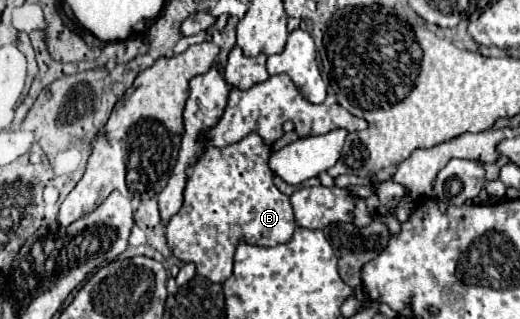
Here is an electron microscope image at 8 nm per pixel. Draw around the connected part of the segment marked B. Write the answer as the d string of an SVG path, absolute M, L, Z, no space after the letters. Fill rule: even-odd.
M249 133L245 139L223 149L209 145L197 159L185 187L183 207L165 227L167 245L173 249L173 255L183 263L195 263L197 275L213 283L223 283L231 275L239 239L265 247L291 239L295 231L293 209L289 197L273 183L269 169L271 151L271 145L257 133Z

